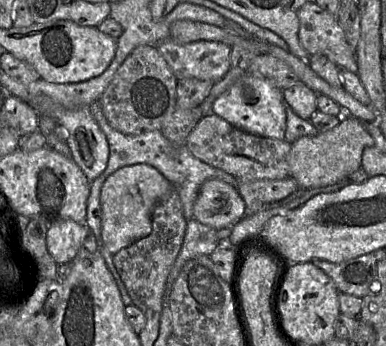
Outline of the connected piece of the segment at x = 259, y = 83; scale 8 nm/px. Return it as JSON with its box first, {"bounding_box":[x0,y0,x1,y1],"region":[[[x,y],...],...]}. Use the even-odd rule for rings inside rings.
{"bounding_box":[212,72,286,140],"region":[[[246,72],[213,103],[212,111],[234,127],[260,137],[285,140],[286,113],[283,89],[264,77]]]}

